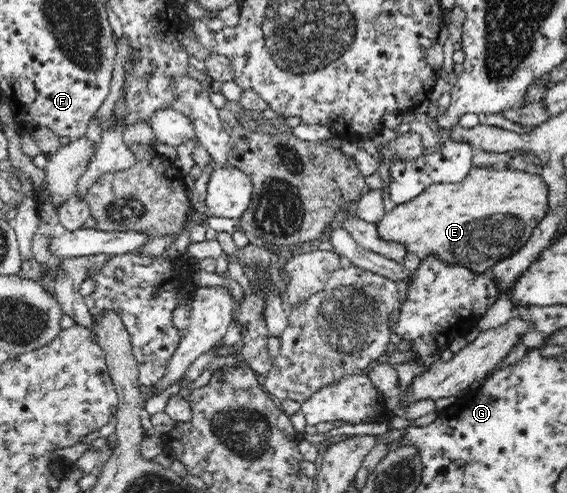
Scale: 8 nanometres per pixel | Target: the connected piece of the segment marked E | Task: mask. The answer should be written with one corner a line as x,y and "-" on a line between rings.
472,168
465,178
455,183
434,183
413,200
399,204
376,222
377,233
385,241
405,245
407,252
425,260
429,253
451,266
459,264
475,274
483,274
515,254
529,240
533,230
549,210
548,187
543,177
512,168

